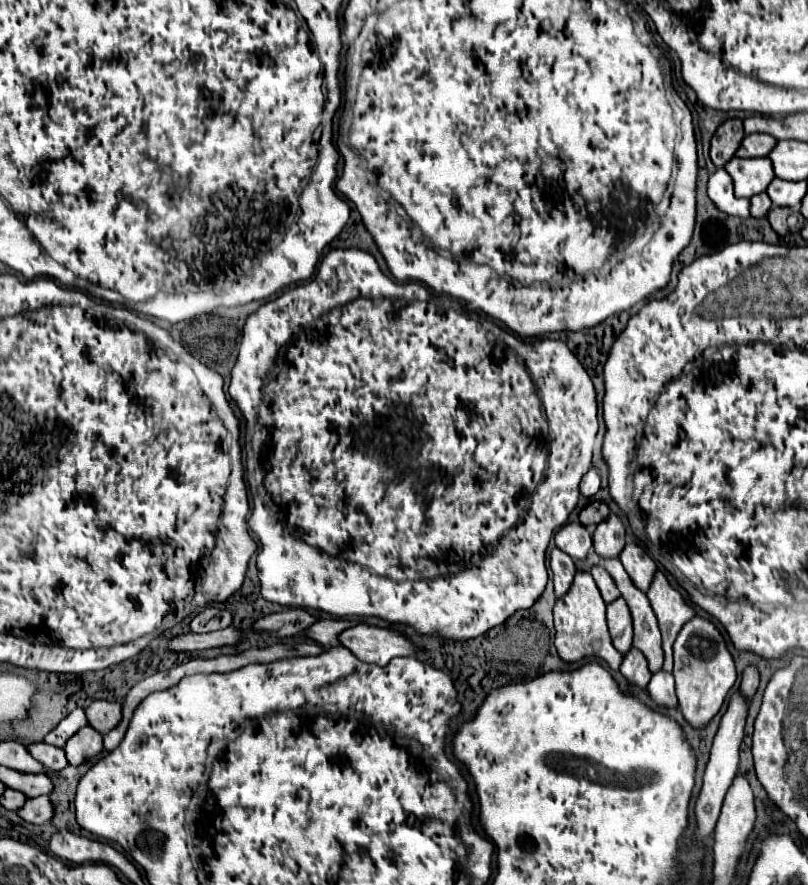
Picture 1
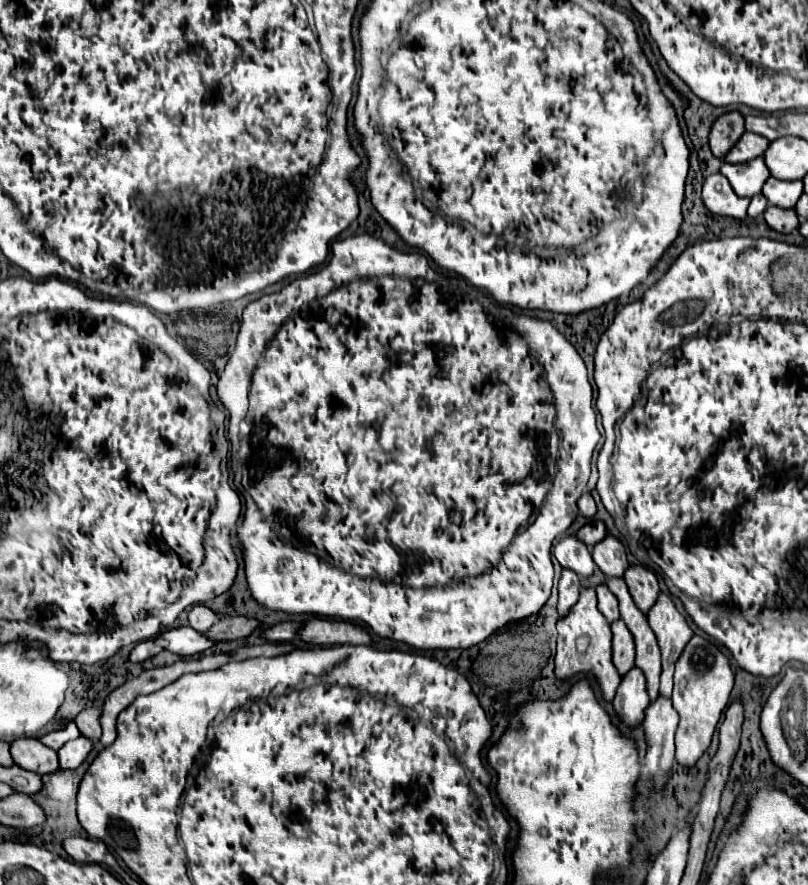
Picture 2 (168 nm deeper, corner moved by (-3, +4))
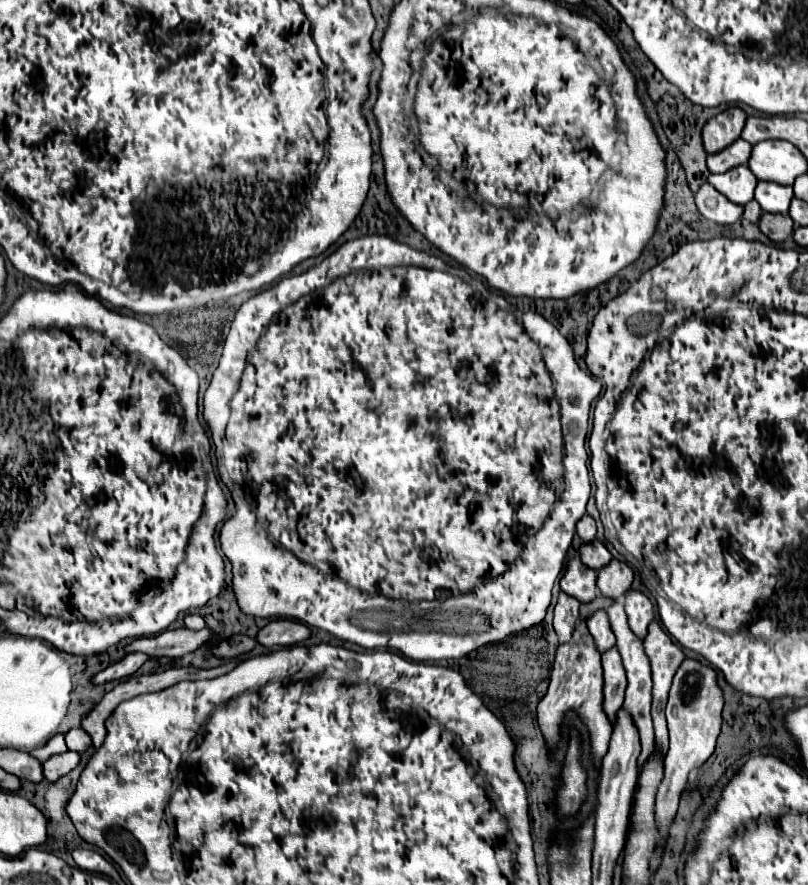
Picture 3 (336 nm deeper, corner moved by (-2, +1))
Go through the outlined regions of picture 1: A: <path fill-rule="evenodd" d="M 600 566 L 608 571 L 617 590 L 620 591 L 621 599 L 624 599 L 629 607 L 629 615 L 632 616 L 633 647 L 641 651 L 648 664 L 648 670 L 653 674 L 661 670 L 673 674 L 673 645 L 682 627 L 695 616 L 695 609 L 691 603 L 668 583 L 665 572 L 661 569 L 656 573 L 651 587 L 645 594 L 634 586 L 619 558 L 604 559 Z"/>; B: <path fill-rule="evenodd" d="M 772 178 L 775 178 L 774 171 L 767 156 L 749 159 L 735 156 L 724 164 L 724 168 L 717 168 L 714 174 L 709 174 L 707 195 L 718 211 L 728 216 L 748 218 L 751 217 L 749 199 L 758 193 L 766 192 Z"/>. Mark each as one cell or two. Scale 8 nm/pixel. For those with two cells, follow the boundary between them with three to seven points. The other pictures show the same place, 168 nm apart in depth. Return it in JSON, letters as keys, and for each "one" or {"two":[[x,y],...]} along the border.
{"A":{"two":[[647,594],[649,605],[659,628],[662,669]]},"B":{"two":[[722,168],[731,178],[733,193],[737,197],[748,199]]}}

